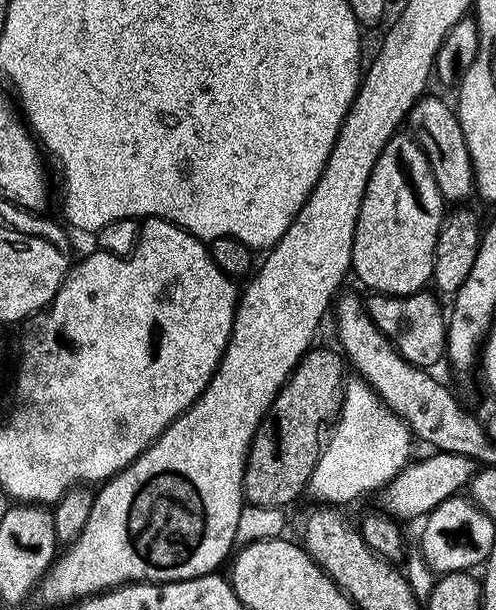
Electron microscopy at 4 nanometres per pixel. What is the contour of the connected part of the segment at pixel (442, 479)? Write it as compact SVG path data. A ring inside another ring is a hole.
M439 451L430 455L432 456L424 460L413 461L406 465L401 473L383 489L382 508L388 516L402 522L427 517L438 504L465 489L478 469L477 461L466 456Z

